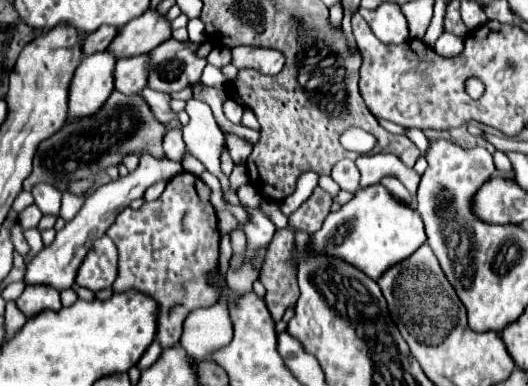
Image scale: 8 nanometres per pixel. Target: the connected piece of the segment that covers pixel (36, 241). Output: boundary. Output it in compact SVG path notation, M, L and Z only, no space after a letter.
M26 229L26 231L24 231L24 237L26 237L28 245L30 245L30 255L24 257L24 261L30 263L30 259L32 259L44 245L42 245L42 237L40 237L40 231L38 231L38 229Z

